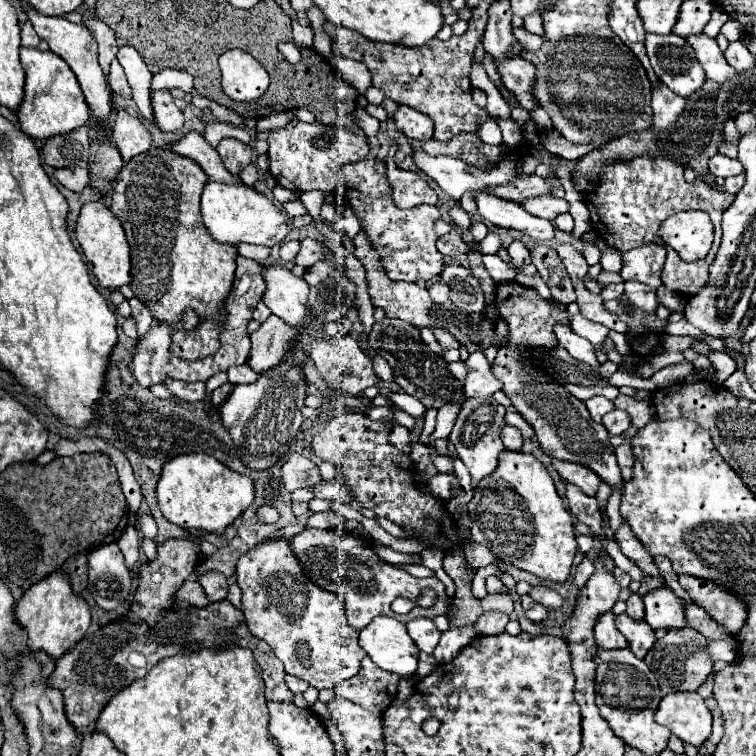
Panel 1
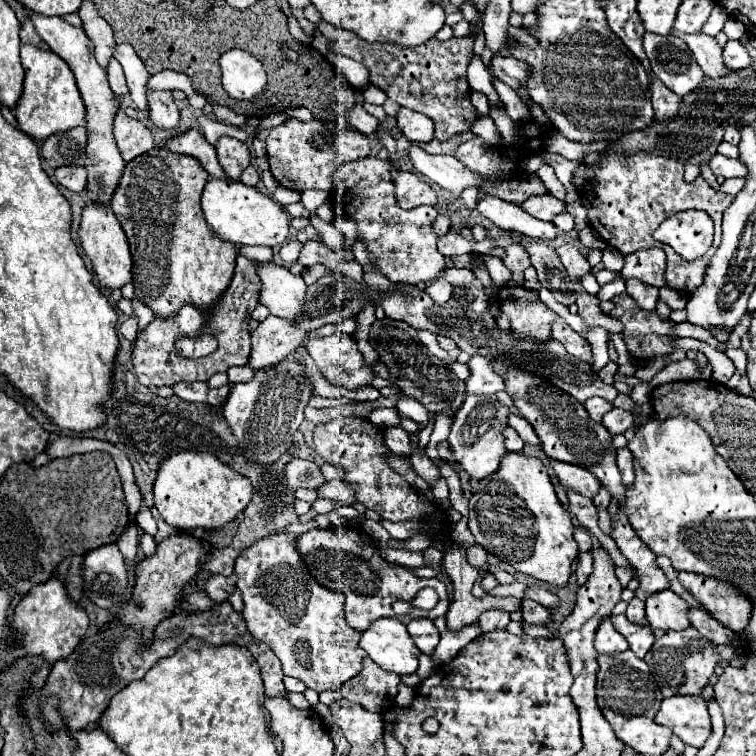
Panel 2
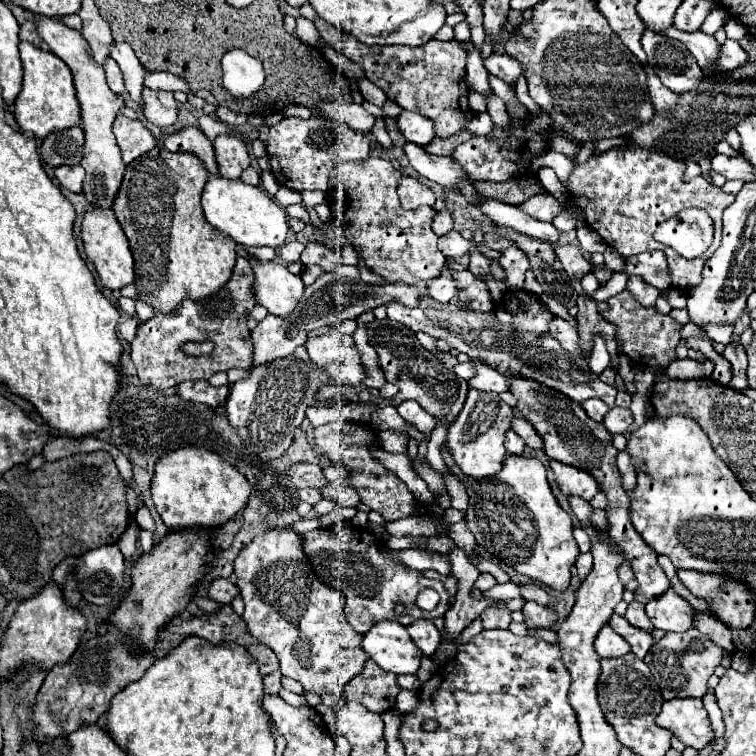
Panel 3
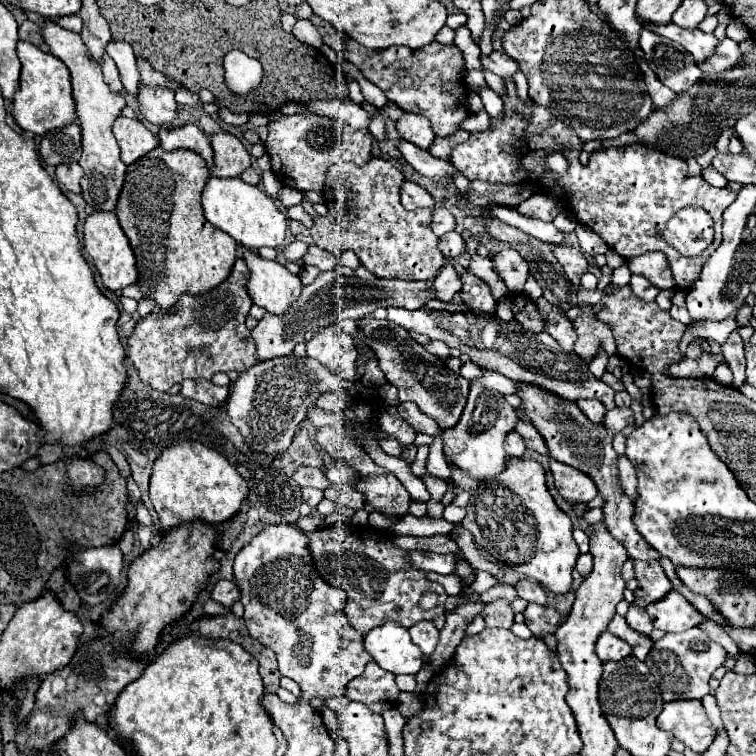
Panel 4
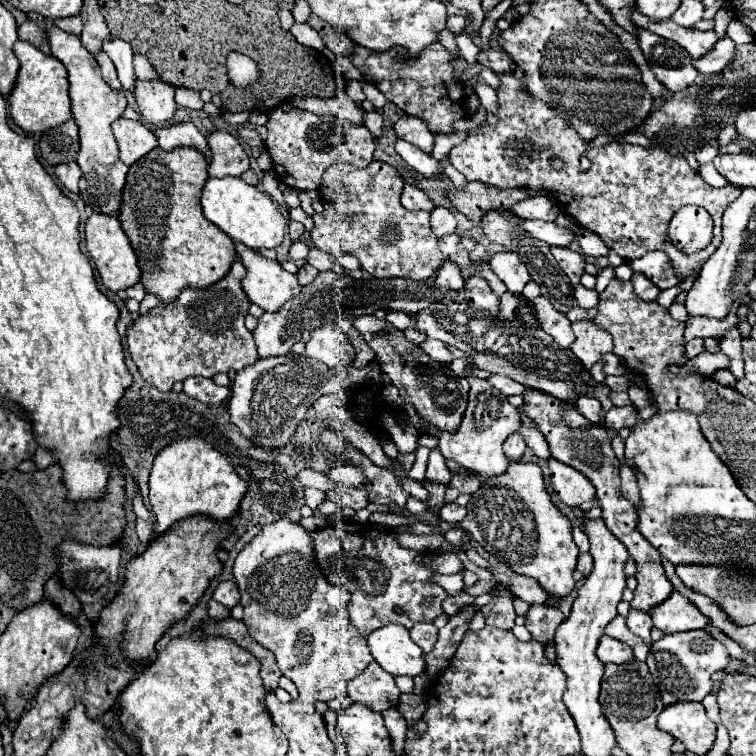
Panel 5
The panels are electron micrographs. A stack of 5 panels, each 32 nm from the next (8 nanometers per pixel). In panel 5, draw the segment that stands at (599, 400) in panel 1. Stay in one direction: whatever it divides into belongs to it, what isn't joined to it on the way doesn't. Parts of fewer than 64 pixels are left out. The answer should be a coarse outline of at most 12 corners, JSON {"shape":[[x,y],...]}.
{"shape":[[590,396],[576,402],[578,412],[592,424],[600,422],[600,402]]}

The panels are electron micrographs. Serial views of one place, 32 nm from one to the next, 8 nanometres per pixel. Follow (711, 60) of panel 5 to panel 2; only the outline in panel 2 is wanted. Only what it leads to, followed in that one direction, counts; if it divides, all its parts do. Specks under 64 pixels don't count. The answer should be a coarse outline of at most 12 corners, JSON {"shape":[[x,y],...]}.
{"shape":[[738,40],[722,48],[724,66],[742,70],[752,64],[750,54]]}

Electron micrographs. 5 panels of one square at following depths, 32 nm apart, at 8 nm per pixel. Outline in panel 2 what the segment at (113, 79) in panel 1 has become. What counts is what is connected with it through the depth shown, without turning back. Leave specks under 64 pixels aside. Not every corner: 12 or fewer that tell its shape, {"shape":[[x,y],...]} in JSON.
{"shape":[[112,58],[106,74],[116,96],[128,94],[124,72]]}

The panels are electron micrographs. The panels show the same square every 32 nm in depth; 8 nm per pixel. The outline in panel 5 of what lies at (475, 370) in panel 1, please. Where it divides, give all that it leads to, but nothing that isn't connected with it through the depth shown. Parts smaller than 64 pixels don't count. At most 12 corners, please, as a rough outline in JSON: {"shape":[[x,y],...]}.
{"shape":[[494,374],[490,382],[506,396],[522,394],[524,384]]}

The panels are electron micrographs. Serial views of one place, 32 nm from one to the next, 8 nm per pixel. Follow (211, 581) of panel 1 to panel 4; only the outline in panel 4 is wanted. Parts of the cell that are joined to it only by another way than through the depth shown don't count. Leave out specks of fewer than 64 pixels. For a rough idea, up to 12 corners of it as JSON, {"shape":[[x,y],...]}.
{"shape":[[220,580],[212,590],[216,602],[230,608],[240,600],[240,590],[230,580]]}

